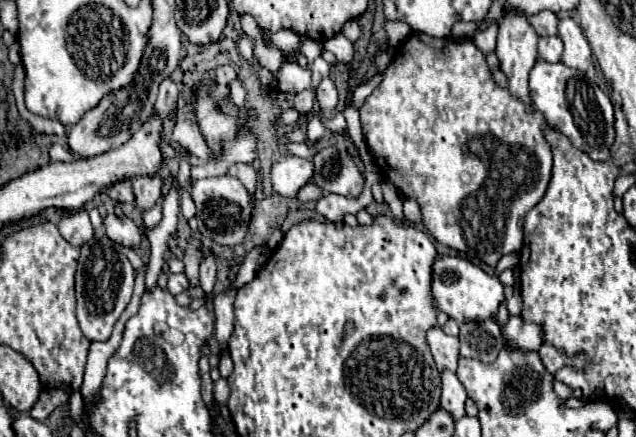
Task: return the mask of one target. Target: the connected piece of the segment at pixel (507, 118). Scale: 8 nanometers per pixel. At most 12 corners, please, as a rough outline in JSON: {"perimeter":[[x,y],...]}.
{"perimeter":[[413,33],[359,109],[439,243],[495,267],[545,117],[471,39]]}

